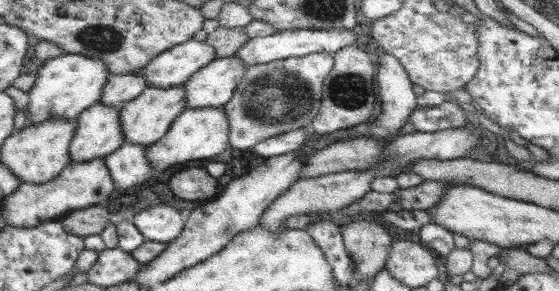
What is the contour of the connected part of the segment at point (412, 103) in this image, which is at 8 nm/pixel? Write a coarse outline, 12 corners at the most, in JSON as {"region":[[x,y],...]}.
{"region":[[377,51],[381,117],[371,138],[386,140],[418,107],[398,58]]}

